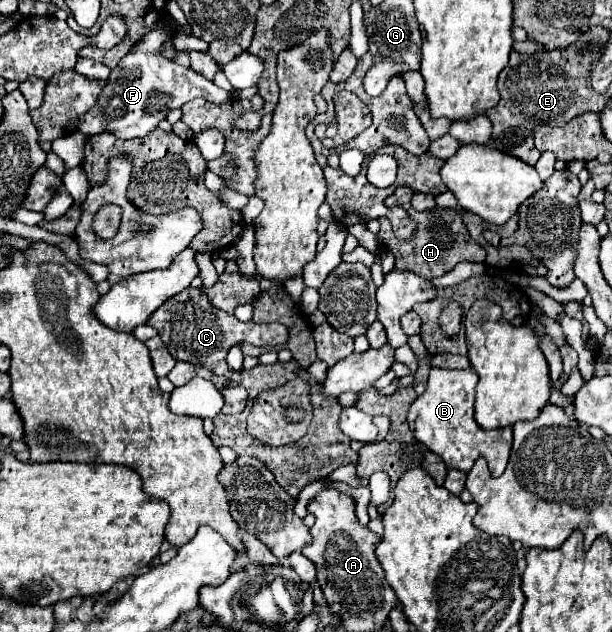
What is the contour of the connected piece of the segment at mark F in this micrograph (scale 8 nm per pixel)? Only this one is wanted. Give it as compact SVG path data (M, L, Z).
M169 18L167 26L169 30L163 30L163 28L151 30L147 38L143 38L143 42L139 42L139 46L131 50L131 54L127 54L127 58L123 58L123 62L119 62L119 66L111 70L111 76L107 86L103 88L103 94L99 94L95 106L81 118L81 122L75 122L75 132L81 132L85 138L91 138L101 132L111 132L117 138L129 140L129 138L149 134L151 130L157 128L161 120L167 118L169 110L181 108L185 102L197 96L207 98L209 102L215 102L215 104L227 102L231 98L227 90L217 88L211 80L203 78L195 70L183 68L159 54L161 44L169 36L169 32L177 28L177 22Z

